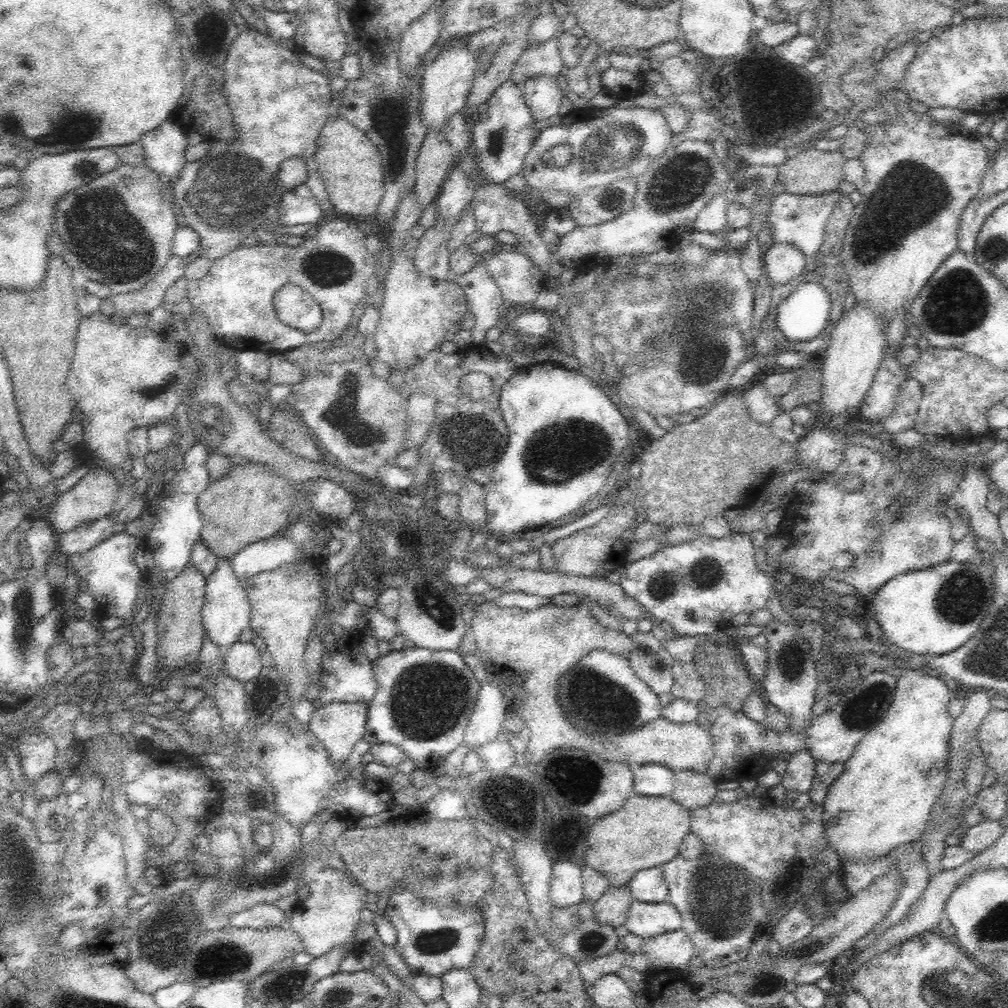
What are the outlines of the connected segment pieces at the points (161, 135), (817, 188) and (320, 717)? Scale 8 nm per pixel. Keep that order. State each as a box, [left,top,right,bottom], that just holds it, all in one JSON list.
[[141,118,187,182],[777,146,847,194],[308,702,368,764]]

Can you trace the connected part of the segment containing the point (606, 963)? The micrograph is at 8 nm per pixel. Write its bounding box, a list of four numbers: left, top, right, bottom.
[577,949,630,999]

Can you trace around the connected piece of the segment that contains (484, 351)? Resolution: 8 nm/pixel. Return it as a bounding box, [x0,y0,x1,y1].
[375,345,517,494]

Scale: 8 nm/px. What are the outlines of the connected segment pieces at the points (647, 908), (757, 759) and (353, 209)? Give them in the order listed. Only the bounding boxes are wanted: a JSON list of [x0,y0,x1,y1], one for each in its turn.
[[623,901,681,939],[695,706,806,783],[316,112,385,216]]

